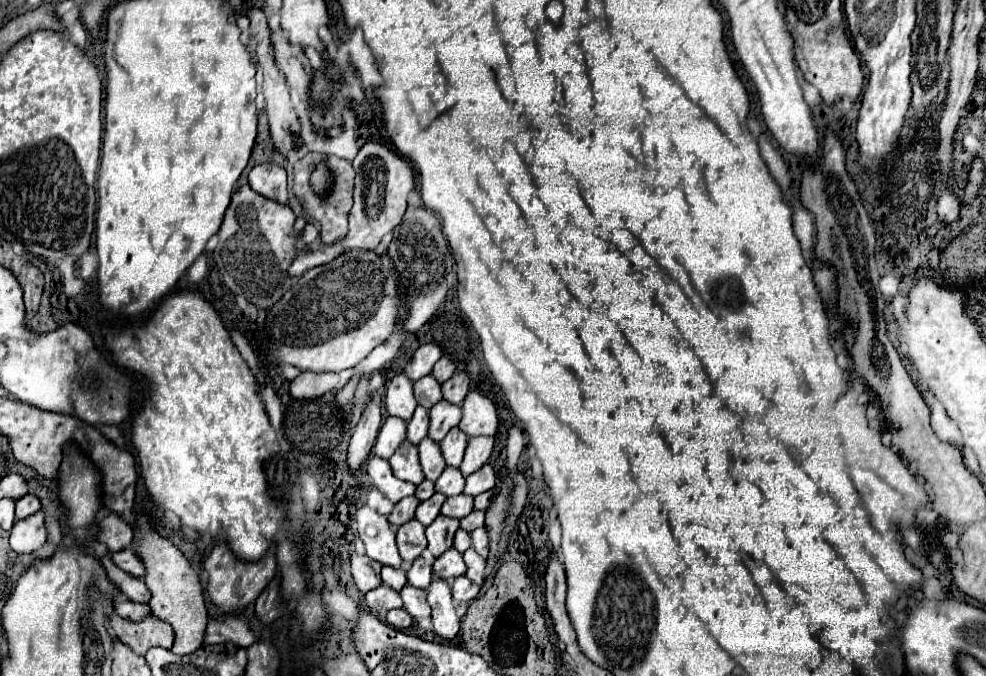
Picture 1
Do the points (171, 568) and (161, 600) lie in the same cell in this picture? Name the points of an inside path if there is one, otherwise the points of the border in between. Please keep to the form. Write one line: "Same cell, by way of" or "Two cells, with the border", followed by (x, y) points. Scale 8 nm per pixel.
Same cell, by way of (167, 584)

